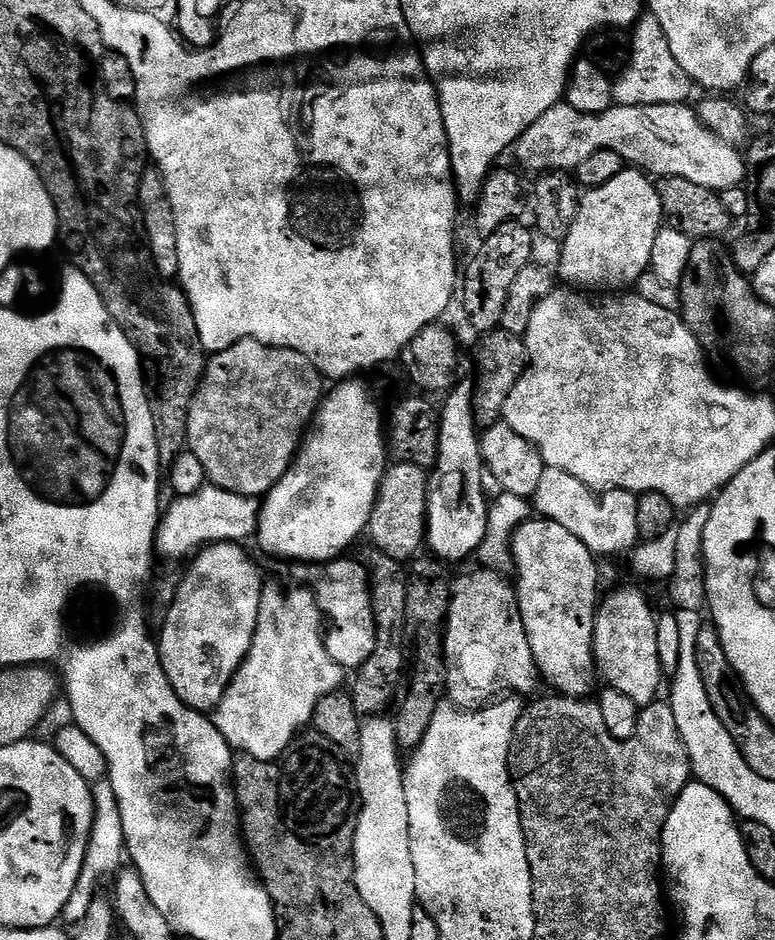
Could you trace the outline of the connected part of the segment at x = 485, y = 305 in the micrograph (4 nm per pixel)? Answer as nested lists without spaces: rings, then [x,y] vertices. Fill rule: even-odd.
[[[513,222],[498,226],[494,234],[479,241],[480,249],[472,256],[468,269],[462,272],[462,296],[464,292],[464,312],[468,320],[480,334],[495,332],[502,322],[502,310],[510,295],[510,285],[514,277],[522,271],[522,266],[533,263],[532,236],[534,232],[524,222]],[[529,228],[529,229],[528,229]]]

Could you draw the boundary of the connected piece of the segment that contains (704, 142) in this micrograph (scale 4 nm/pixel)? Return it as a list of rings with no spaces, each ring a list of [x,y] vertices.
[[[567,102],[554,105],[534,126],[530,126],[521,134],[514,145],[516,160],[521,169],[529,168],[535,174],[545,172],[567,172],[576,169],[590,154],[598,154],[598,150],[614,150],[622,154],[622,158],[633,169],[639,170],[652,178],[673,176],[687,178],[698,186],[706,186],[710,190],[722,193],[727,188],[738,187],[745,183],[744,175],[750,172],[745,157],[740,156],[741,149],[735,144],[728,144],[718,134],[714,134],[700,120],[700,113],[695,107],[688,108],[687,103],[659,104],[658,106],[622,106],[617,104],[602,114],[582,114],[582,110],[574,110]]]

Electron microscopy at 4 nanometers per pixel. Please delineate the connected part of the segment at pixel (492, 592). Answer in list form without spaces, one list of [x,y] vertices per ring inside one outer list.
[[[483,566],[477,569],[477,572],[468,572],[456,581],[451,581],[448,610],[442,625],[444,663],[448,665],[446,696],[461,710],[479,710],[489,702],[495,701],[501,694],[532,692],[536,688],[536,680],[538,684],[536,659],[530,650],[528,635],[524,633],[515,587],[509,581],[507,584],[500,577],[503,575],[499,571]]]

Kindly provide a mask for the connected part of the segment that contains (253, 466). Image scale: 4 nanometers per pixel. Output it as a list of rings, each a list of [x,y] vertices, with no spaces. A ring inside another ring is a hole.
[[[243,340],[226,350],[215,353],[205,363],[204,376],[200,380],[199,388],[196,389],[196,397],[192,399],[192,405],[188,408],[188,443],[186,448],[187,451],[194,454],[194,458],[198,458],[200,471],[206,477],[207,483],[213,488],[230,490],[234,494],[242,494],[243,496],[255,496],[257,498],[267,496],[268,492],[292,467],[292,462],[295,460],[302,443],[302,437],[305,435],[306,429],[311,425],[317,408],[320,407],[322,393],[325,391],[323,383],[325,384],[325,381],[322,379],[320,371],[310,362],[310,358],[306,358],[289,348],[275,348],[274,346],[266,346],[257,340]]]

